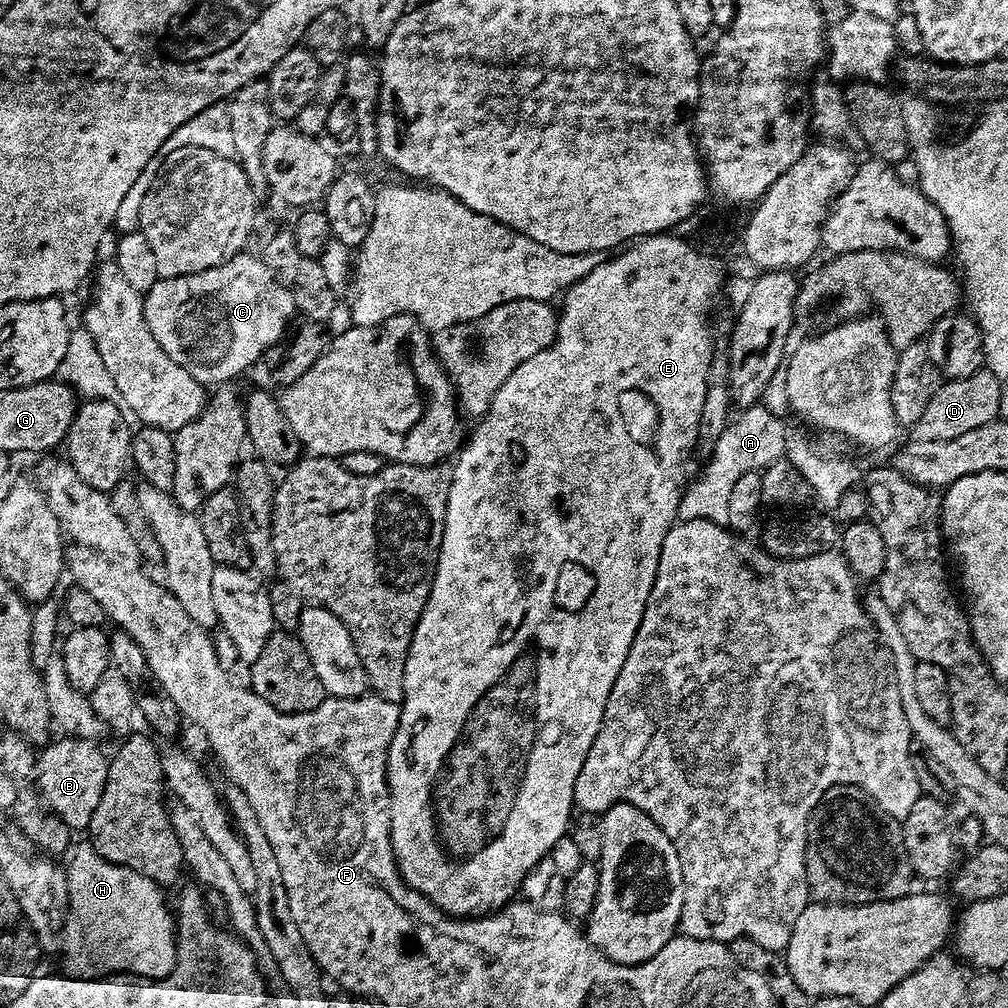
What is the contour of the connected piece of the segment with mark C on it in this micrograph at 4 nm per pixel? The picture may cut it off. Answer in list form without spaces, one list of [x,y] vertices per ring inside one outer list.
[[[241,254],[222,266],[174,278],[161,278],[143,297],[150,334],[171,360],[205,386],[224,386],[240,376],[288,331],[297,315],[292,292],[256,254]]]

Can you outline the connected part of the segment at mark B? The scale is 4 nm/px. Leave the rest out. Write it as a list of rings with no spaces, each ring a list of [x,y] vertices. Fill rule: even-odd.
[[[64,738],[68,740],[60,740],[49,743],[46,751],[52,755],[52,760],[43,761],[42,771],[38,776],[38,795],[45,805],[51,811],[55,812],[60,819],[68,823],[68,827],[73,830],[84,830],[88,827],[88,818],[90,810],[98,806],[98,802],[104,793],[106,786],[106,778],[108,777],[109,757],[103,756],[98,749],[95,748],[93,741],[88,738]]]

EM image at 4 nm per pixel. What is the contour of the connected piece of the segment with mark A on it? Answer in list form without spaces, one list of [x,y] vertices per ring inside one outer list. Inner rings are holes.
[[[755,404],[743,409],[740,418],[729,423],[722,436],[714,444],[711,457],[705,463],[700,478],[692,483],[681,495],[681,509],[686,511],[687,519],[708,519],[715,524],[727,523],[729,514],[727,506],[731,491],[742,474],[751,471],[763,471],[774,462],[783,459],[784,435],[773,428],[777,426],[777,418],[763,404]]]

